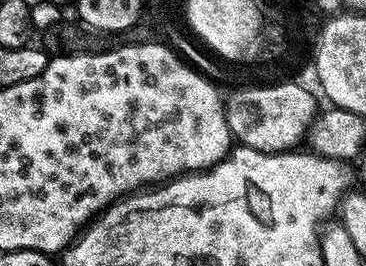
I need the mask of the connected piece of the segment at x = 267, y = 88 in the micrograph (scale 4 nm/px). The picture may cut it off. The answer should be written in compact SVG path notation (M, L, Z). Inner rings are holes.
M291 83L271 84L227 94L228 126L241 146L263 153L286 153L295 150L299 146L296 144L309 136L318 117L318 108L310 90Z

